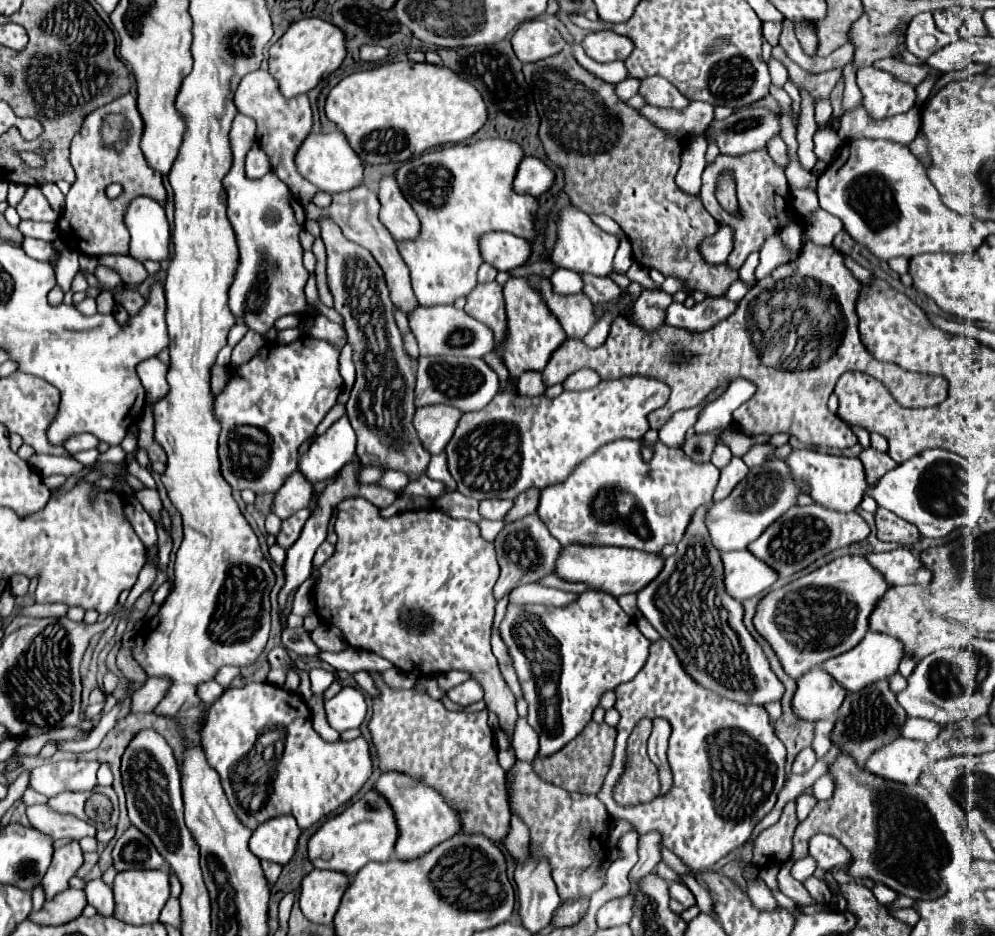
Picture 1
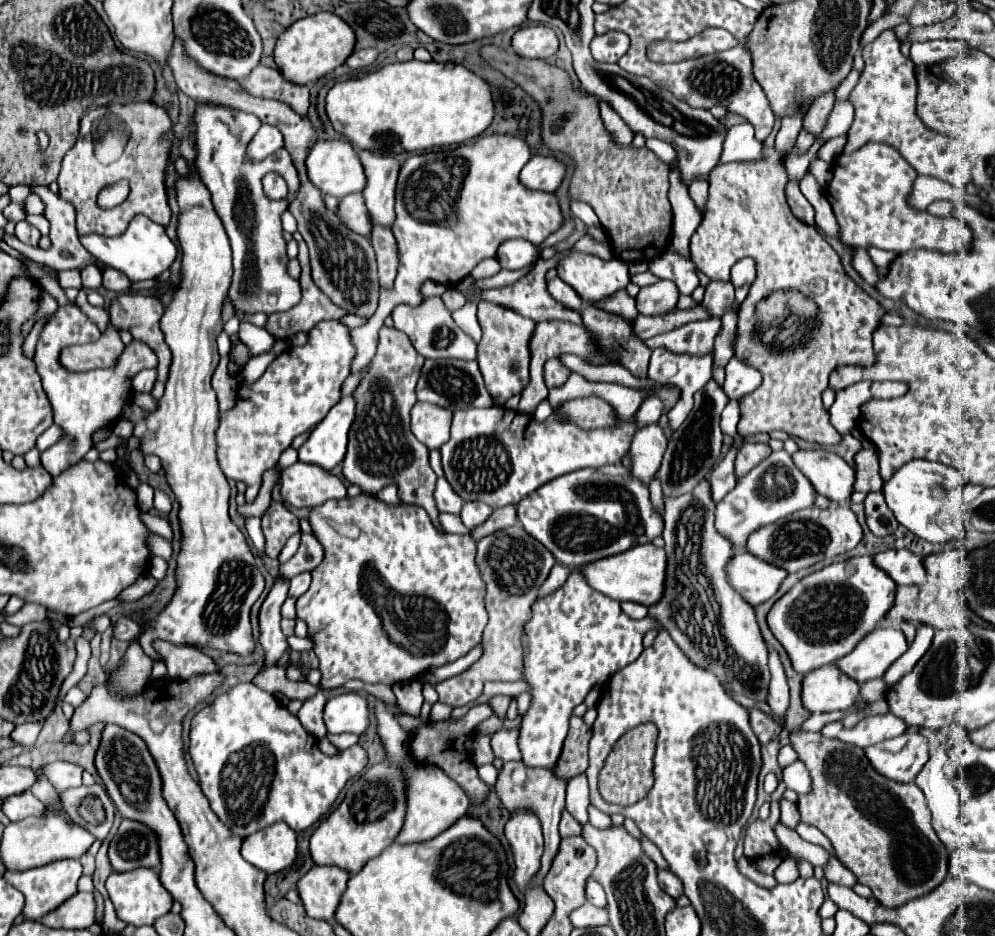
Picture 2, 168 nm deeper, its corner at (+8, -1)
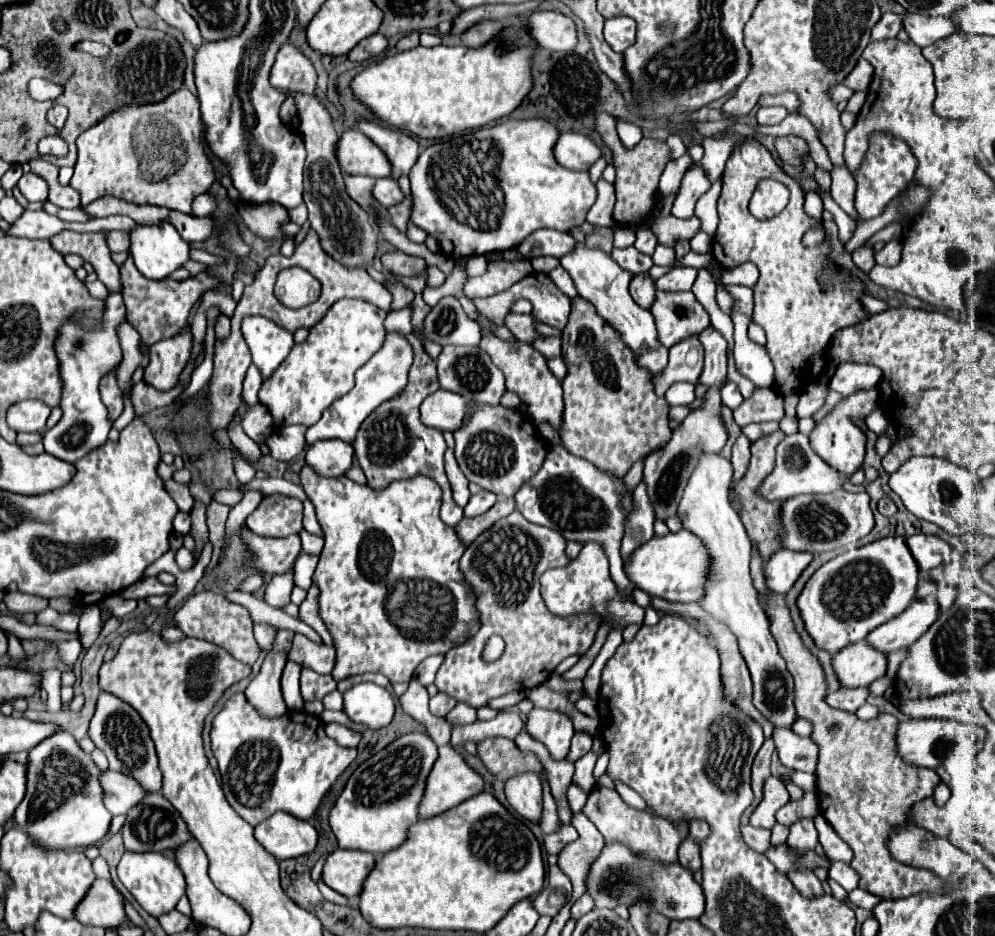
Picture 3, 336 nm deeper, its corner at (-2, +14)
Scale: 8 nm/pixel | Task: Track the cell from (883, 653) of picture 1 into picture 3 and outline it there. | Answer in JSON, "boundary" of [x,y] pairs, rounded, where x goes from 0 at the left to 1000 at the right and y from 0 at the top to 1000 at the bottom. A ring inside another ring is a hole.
{"boundary":[[[919,641],[913,647],[913,652],[909,652],[894,665],[878,671],[878,675],[870,679],[870,686],[886,699],[894,699],[905,692],[913,692],[935,671],[941,658],[943,658],[941,643]]]}

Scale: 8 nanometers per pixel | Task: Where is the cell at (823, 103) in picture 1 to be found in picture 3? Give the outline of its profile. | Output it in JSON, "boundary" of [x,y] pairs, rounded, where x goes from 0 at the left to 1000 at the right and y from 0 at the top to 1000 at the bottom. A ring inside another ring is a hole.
{"boundary":[[[820,178],[819,191],[822,196],[822,202],[820,203],[820,206],[823,209],[825,209],[829,204],[834,204],[835,189],[832,184]]]}

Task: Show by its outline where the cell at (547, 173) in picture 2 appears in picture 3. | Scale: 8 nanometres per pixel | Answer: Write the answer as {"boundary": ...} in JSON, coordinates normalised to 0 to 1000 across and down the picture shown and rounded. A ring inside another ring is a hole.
{"boundary":[[[569,141],[557,156],[557,169],[571,182],[591,182],[603,169],[603,160],[591,145]]]}

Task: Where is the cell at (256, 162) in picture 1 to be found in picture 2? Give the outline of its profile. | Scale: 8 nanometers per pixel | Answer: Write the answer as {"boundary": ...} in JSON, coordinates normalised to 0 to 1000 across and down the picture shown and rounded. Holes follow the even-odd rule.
{"boundary":[[[263,134],[249,155],[249,168],[255,172],[261,172],[273,166],[275,161],[279,161],[281,157],[285,157],[285,149],[281,140],[275,140],[271,134]]]}

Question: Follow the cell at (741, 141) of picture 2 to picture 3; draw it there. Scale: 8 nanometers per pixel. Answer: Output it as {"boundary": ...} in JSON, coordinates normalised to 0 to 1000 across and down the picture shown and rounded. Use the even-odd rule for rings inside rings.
{"boundary":[[[722,190],[718,197],[716,197],[716,201],[714,201],[714,205],[710,205],[710,209],[706,209],[704,214],[702,214],[702,220],[699,220],[699,231],[706,235],[706,246],[712,250],[712,252],[716,252],[718,250],[718,246],[720,246],[720,239],[722,239],[722,229],[720,229],[720,214],[722,214],[722,209],[724,209],[724,197],[726,192]]]}

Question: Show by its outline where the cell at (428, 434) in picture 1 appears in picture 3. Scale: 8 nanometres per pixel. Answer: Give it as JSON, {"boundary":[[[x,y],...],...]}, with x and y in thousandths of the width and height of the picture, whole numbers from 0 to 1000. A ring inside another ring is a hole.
{"boundary":[[[442,415],[424,429],[422,442],[428,455],[440,457],[444,462],[456,462],[468,442],[468,427],[456,419]]]}

